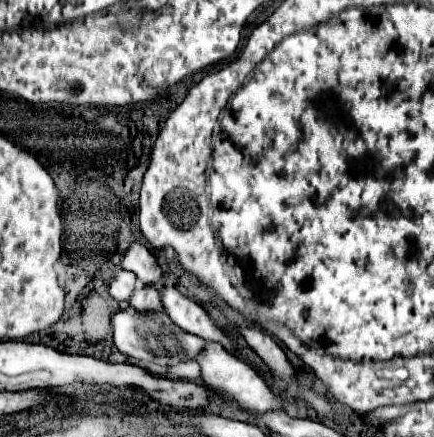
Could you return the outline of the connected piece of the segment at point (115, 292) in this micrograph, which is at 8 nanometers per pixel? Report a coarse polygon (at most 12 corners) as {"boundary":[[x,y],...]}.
{"boundary":[[118,271],[108,291],[116,301],[128,301],[136,287],[134,273]]}

